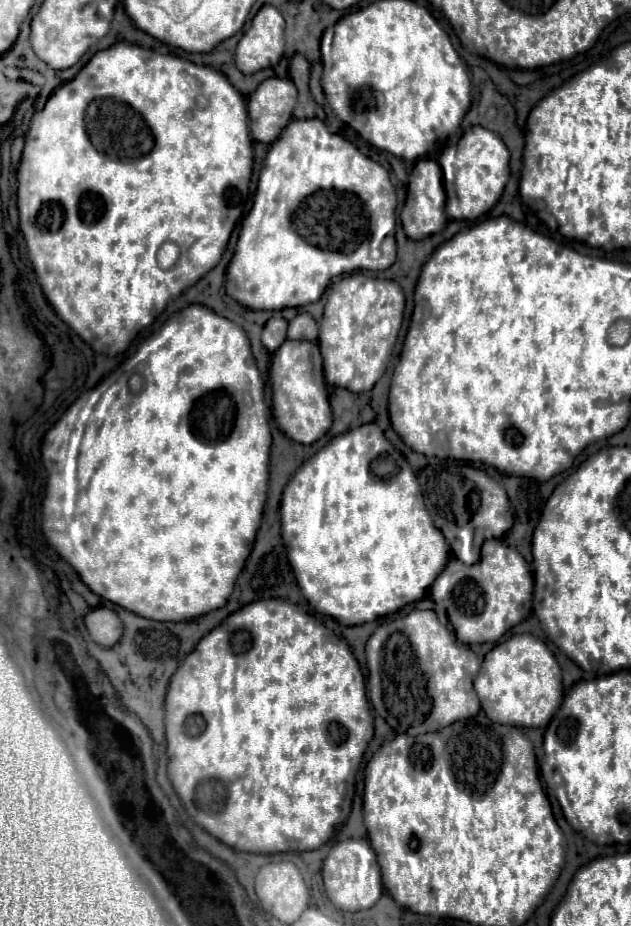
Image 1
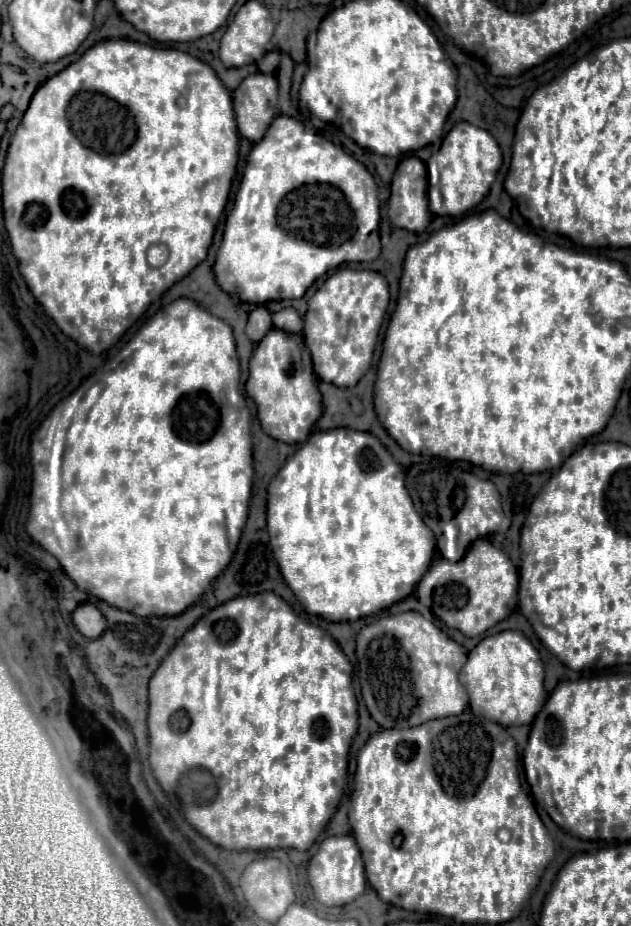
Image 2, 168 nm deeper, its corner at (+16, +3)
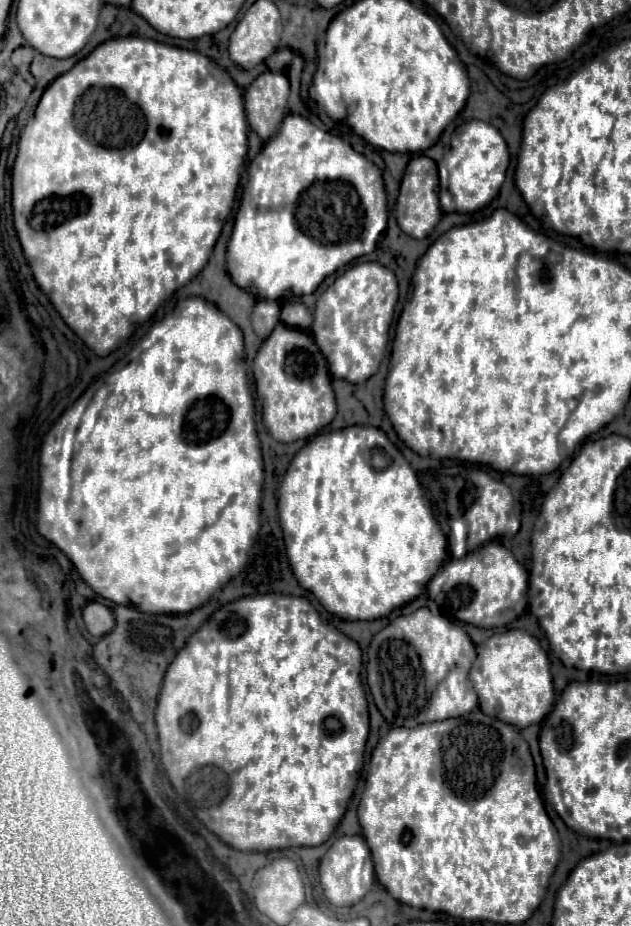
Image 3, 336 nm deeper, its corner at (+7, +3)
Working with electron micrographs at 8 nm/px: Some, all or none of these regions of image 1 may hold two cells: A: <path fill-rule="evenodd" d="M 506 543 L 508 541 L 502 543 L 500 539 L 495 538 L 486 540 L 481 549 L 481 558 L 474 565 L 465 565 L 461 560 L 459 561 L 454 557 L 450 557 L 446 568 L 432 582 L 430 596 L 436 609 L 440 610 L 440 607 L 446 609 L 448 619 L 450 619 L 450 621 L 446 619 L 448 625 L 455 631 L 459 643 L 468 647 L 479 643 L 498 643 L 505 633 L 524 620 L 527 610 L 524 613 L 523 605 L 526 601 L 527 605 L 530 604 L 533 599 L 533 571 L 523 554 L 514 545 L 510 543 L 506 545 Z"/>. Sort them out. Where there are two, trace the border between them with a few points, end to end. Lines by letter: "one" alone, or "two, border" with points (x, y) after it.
A: one

